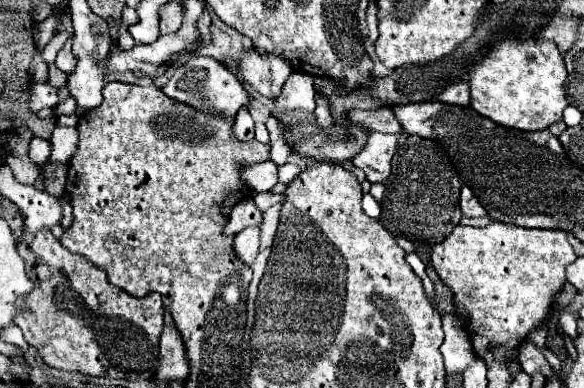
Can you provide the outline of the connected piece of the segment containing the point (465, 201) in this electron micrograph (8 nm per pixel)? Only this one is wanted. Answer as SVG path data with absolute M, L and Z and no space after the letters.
M462 186L462 194L460 194L460 208L464 216L472 216L472 218L482 218L486 216L484 206L478 202L478 198L472 194L472 190L468 186Z

